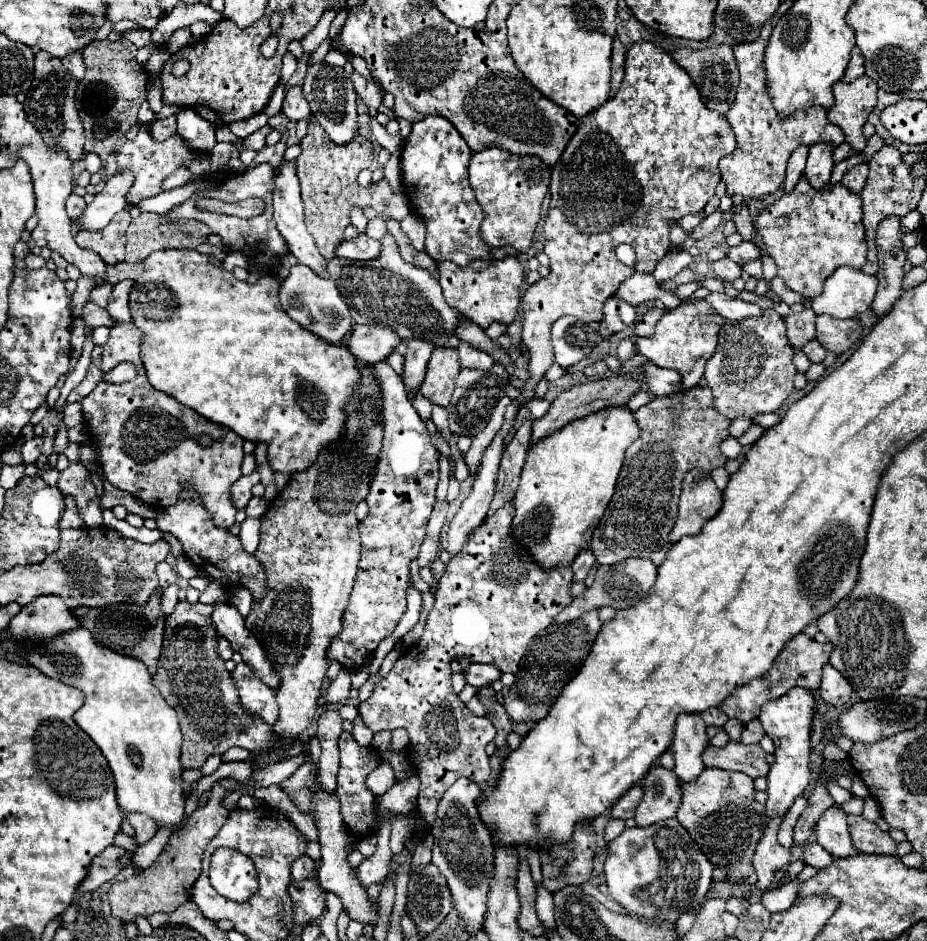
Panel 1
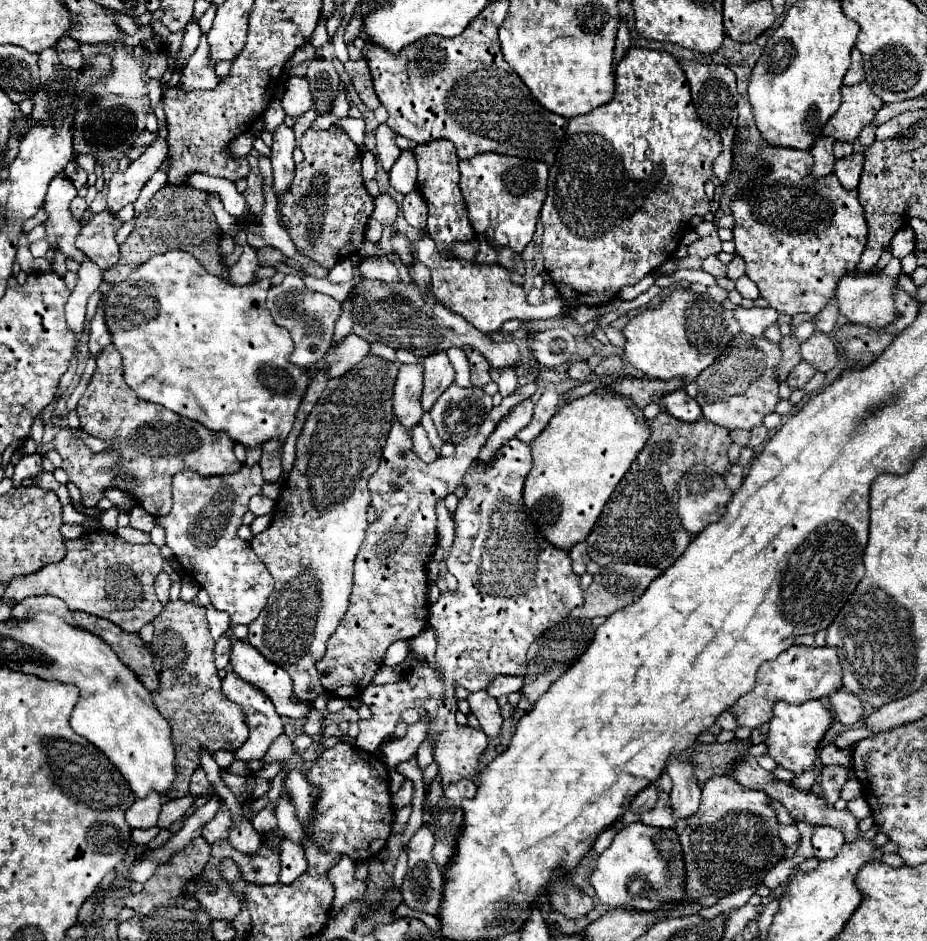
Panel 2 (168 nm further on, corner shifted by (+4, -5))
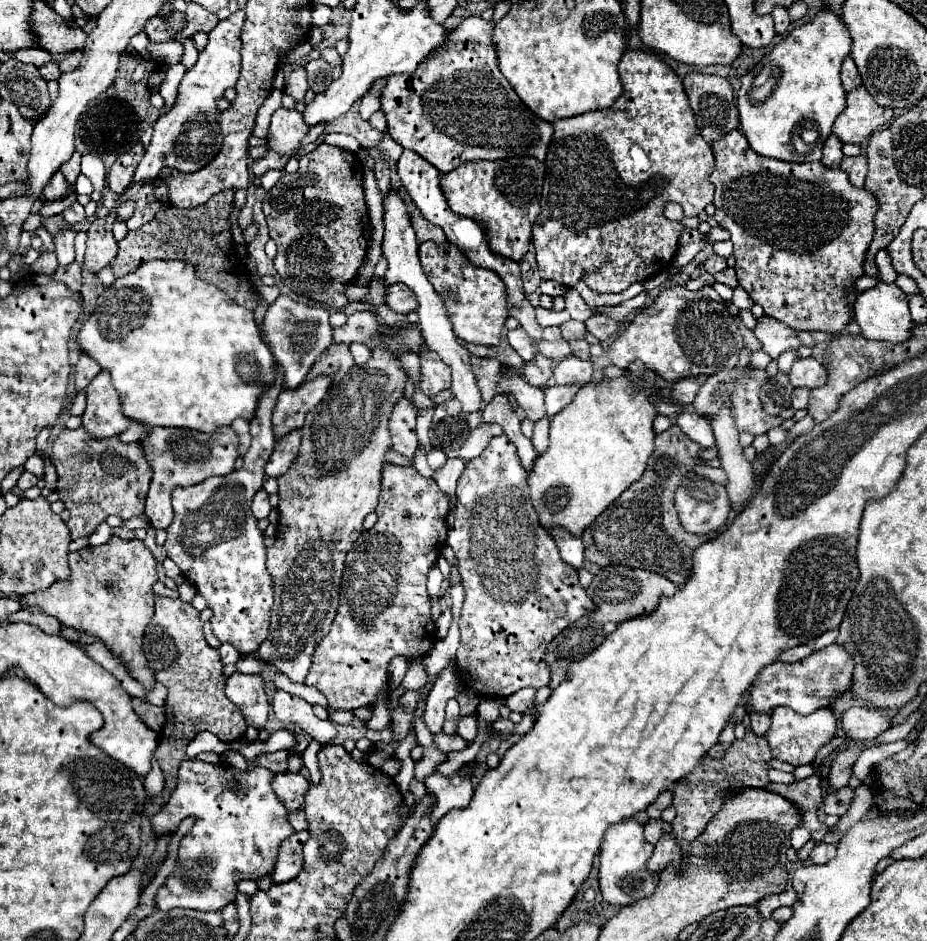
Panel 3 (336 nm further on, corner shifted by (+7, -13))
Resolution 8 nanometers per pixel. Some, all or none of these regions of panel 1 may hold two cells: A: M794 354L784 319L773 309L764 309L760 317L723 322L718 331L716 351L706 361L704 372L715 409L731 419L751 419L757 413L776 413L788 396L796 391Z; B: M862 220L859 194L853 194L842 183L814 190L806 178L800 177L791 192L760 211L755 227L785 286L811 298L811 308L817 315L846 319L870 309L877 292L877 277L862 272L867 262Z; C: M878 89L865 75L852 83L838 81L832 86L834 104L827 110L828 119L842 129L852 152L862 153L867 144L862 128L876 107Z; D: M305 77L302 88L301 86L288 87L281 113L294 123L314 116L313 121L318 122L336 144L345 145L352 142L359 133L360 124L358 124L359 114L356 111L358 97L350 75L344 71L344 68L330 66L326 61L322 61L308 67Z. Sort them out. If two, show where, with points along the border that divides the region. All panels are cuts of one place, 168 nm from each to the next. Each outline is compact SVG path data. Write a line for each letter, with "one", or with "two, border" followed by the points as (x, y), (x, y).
A: one
B: two, border (861, 269), (849, 265), (838, 267), (823, 282), (821, 292), (812, 299)
C: one
D: two, border (302, 88), (302, 93), (312, 115)

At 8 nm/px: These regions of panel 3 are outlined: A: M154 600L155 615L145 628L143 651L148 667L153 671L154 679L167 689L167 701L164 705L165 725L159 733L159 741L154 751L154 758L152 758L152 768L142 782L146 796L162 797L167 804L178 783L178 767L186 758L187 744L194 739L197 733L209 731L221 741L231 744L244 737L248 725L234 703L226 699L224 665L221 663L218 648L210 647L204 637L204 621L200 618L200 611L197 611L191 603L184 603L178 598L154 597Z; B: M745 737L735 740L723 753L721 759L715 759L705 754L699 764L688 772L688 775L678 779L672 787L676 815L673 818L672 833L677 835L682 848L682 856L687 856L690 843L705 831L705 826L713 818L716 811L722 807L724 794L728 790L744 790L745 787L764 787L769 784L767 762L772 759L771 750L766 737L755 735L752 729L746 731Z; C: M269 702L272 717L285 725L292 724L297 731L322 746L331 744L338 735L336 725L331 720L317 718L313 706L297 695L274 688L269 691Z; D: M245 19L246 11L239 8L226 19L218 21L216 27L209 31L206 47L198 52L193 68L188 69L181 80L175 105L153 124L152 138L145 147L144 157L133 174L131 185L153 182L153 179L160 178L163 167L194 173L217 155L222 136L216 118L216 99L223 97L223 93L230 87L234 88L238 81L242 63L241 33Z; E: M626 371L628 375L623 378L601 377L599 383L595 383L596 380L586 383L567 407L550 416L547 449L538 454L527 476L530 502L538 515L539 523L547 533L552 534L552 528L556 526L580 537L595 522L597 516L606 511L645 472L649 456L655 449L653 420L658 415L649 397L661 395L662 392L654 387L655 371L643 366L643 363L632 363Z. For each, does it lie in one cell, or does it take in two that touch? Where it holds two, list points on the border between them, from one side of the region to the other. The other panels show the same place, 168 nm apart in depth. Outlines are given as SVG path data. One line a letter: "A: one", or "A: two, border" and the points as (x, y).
A: two, border (155, 757), (158, 767), (163, 774), (163, 787), (160, 796)
B: one
C: one
D: one
E: one

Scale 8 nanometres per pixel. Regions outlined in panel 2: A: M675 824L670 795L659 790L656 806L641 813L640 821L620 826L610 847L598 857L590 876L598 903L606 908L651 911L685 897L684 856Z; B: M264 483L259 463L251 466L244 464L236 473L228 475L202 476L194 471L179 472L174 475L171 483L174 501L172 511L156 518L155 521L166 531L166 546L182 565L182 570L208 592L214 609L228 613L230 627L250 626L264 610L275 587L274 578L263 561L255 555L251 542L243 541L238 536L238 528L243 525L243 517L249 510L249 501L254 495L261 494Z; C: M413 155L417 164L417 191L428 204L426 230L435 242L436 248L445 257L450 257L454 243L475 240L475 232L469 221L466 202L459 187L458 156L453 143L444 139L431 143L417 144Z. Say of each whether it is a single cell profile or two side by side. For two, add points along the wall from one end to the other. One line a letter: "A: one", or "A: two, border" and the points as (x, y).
A: two, border (640, 821), (650, 826), (674, 828)
B: one
C: one

